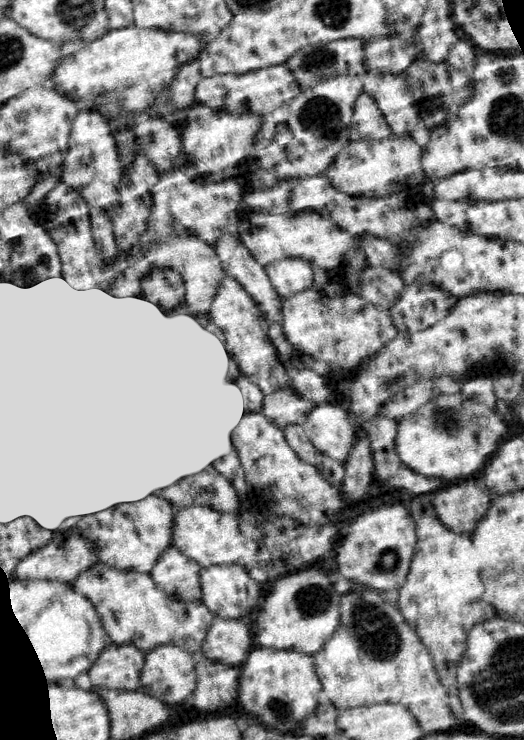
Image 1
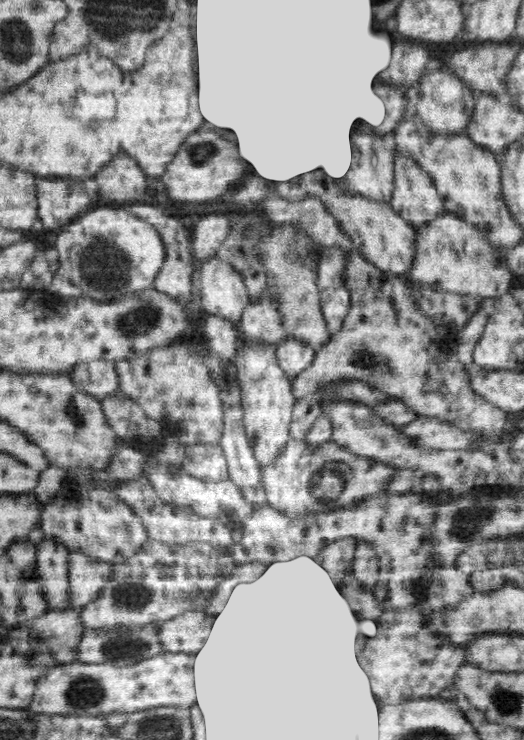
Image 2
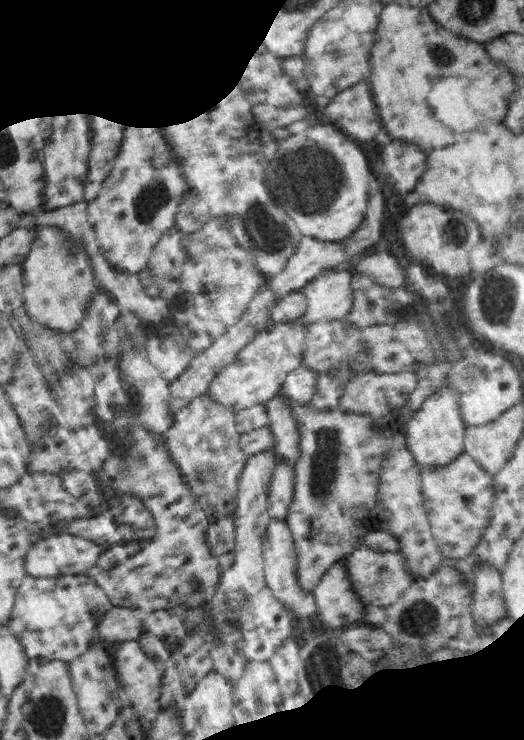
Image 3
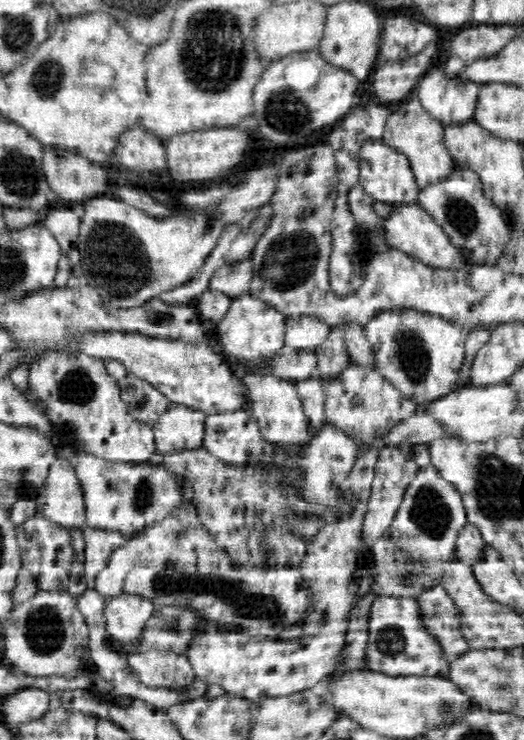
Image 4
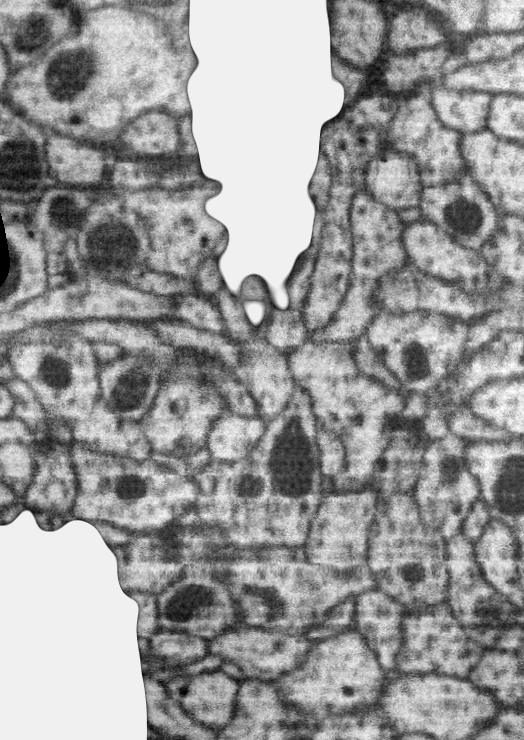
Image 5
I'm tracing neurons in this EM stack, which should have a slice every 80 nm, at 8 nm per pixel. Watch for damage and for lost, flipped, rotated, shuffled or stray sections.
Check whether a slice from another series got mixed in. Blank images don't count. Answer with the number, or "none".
none

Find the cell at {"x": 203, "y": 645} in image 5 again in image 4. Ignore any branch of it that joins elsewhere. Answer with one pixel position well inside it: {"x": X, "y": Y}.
{"x": 155, "y": 668}

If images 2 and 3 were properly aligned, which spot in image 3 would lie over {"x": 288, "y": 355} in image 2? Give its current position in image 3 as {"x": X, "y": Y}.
{"x": 296, "y": 377}

